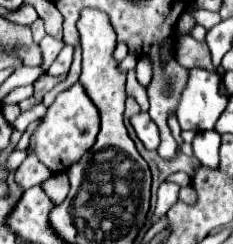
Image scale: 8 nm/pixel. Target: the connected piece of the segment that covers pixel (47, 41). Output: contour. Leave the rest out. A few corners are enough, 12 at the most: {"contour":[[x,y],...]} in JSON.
{"contour":[[44,36],[38,46],[42,52],[40,68],[46,72],[62,50],[64,42]]}

